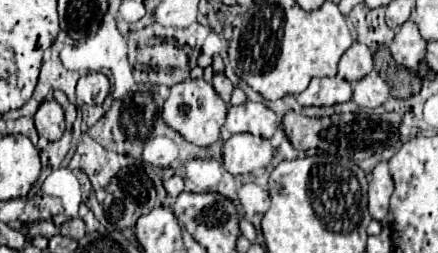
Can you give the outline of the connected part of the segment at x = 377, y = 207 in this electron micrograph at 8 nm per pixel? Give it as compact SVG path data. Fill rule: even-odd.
M380 162L372 170L372 180L370 180L370 190L368 190L368 198L370 198L368 210L374 220L382 222L384 216L388 214L388 202L390 202L392 192L394 192L394 182L388 172L388 162Z

